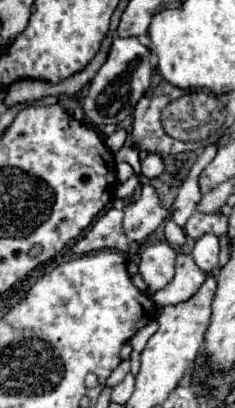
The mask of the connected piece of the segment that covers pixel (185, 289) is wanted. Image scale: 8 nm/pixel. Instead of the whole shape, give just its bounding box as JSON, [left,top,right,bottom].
[153,254,207,306]

